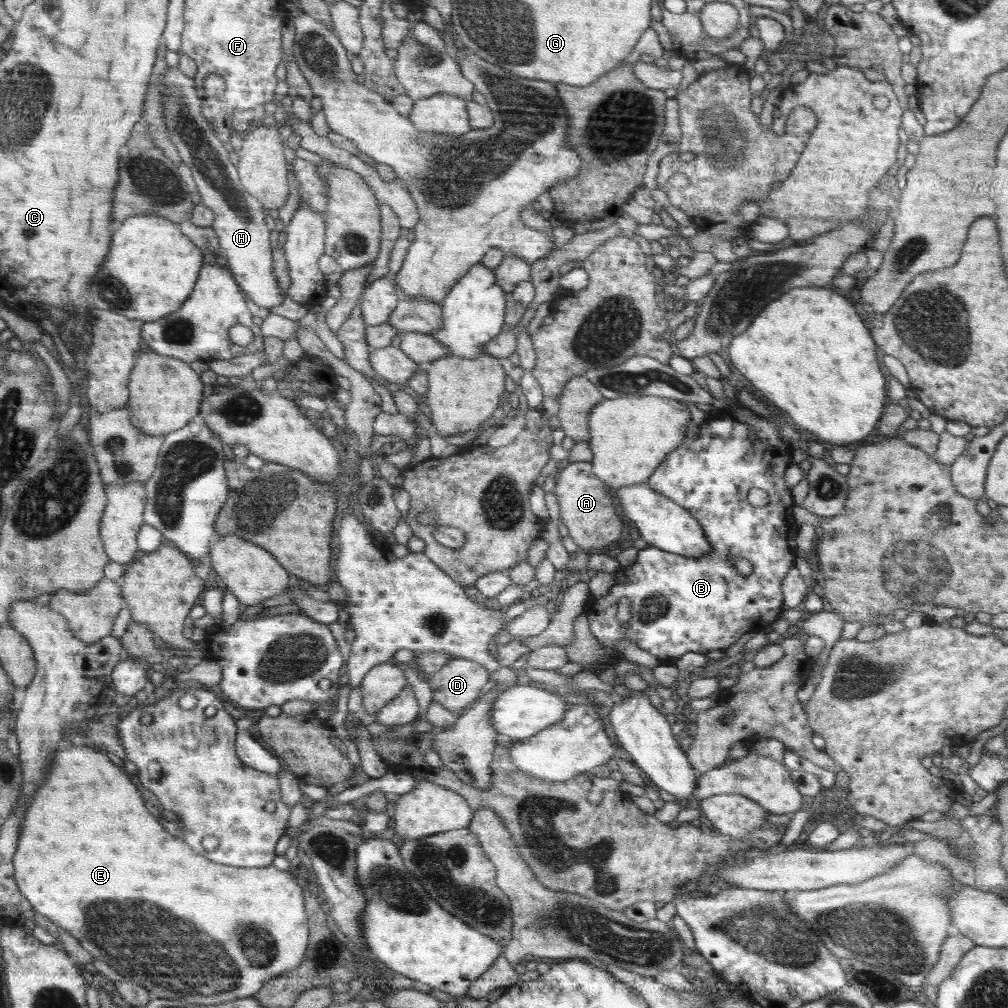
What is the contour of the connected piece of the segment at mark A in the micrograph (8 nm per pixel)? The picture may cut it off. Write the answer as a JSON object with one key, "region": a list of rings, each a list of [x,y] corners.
{"region":[[[591,462],[563,465],[553,492],[560,505],[561,524],[567,528],[567,533],[580,551],[608,547],[608,544],[614,544],[614,540],[622,534],[622,518],[616,512],[612,498],[604,490],[604,481],[594,474]]]}

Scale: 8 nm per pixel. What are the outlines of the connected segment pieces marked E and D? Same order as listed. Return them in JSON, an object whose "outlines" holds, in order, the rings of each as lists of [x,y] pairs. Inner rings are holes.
{"outlines":[[[[73,744],[67,749],[56,752],[47,780],[39,786],[38,793],[35,794],[26,816],[28,818],[24,819],[24,838],[20,838],[20,854],[16,854],[15,881],[20,882],[20,890],[24,890],[28,898],[32,898],[32,906],[36,906],[36,912],[47,917],[60,928],[64,928],[72,937],[78,939],[84,950],[94,958],[104,960],[123,977],[123,980],[151,990],[158,998],[181,999],[192,1005],[214,1006],[254,997],[268,981],[291,973],[302,964],[309,945],[308,932],[311,930],[308,930],[308,922],[310,920],[306,920],[305,898],[302,898],[302,890],[292,873],[280,872],[274,865],[256,868],[228,866],[192,852],[192,848],[186,842],[164,832],[164,828],[156,822],[156,818],[148,814],[136,786],[128,780],[128,776],[117,765],[114,766],[108,760],[106,752],[96,752],[95,748],[89,744]]],[[[453,658],[430,676],[428,684],[432,700],[448,711],[465,710],[478,699],[482,688],[489,684],[488,671],[483,664],[469,658]]]]}

